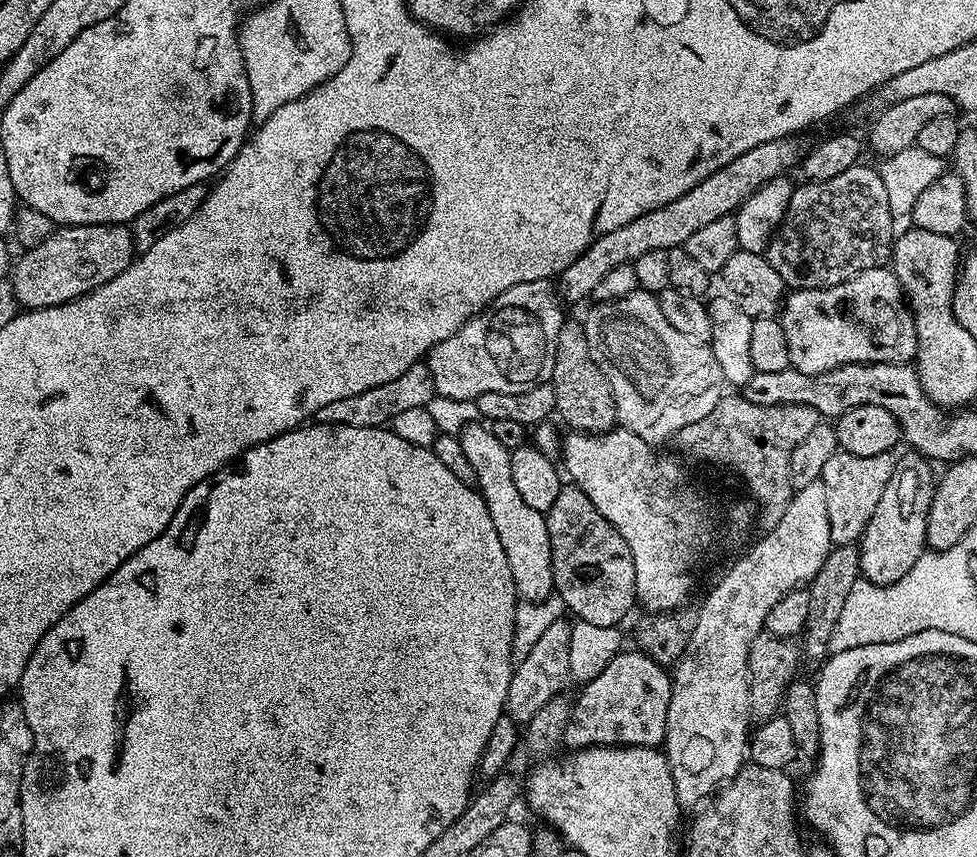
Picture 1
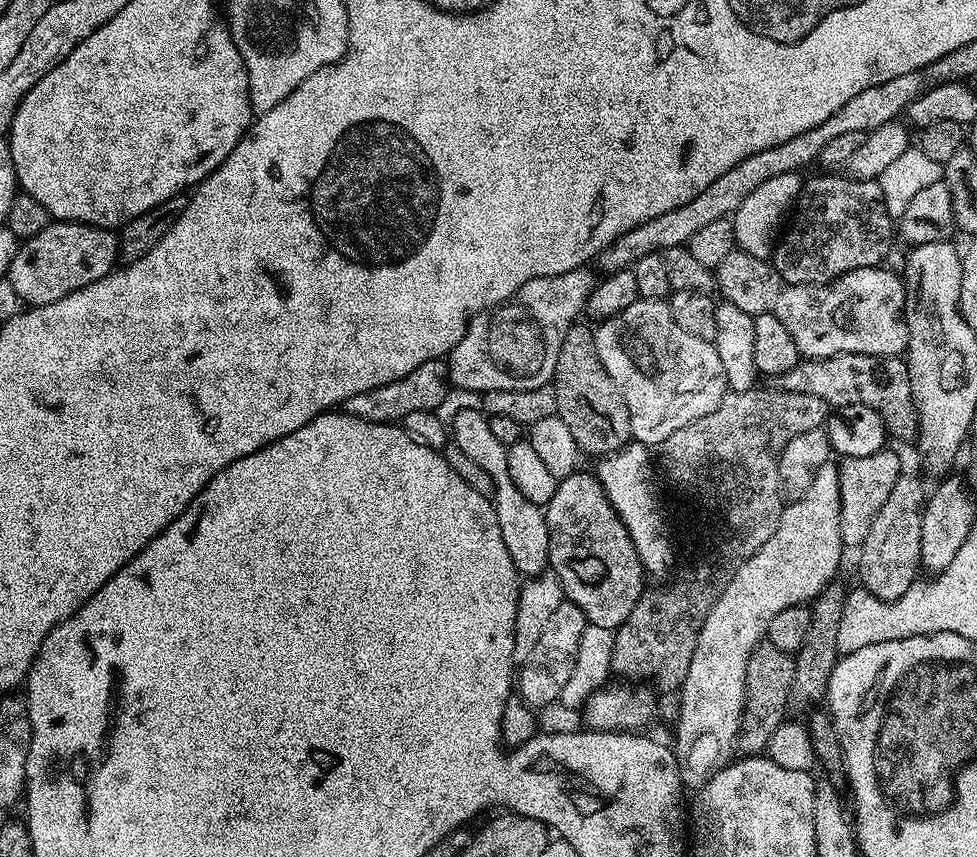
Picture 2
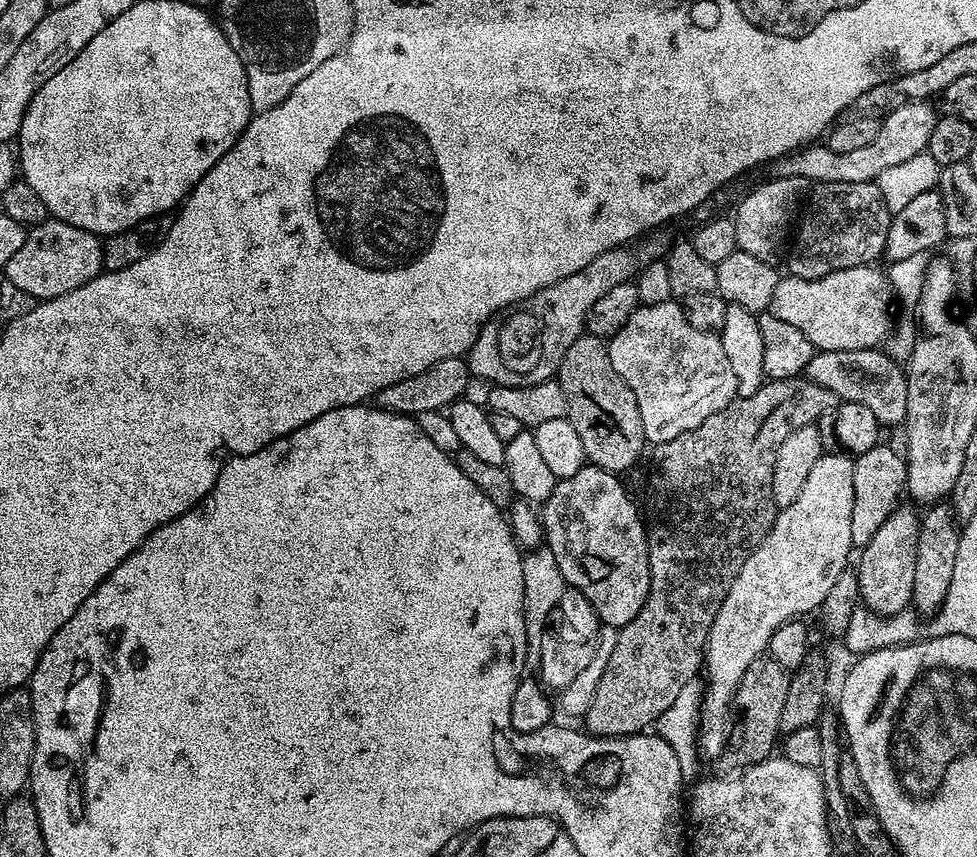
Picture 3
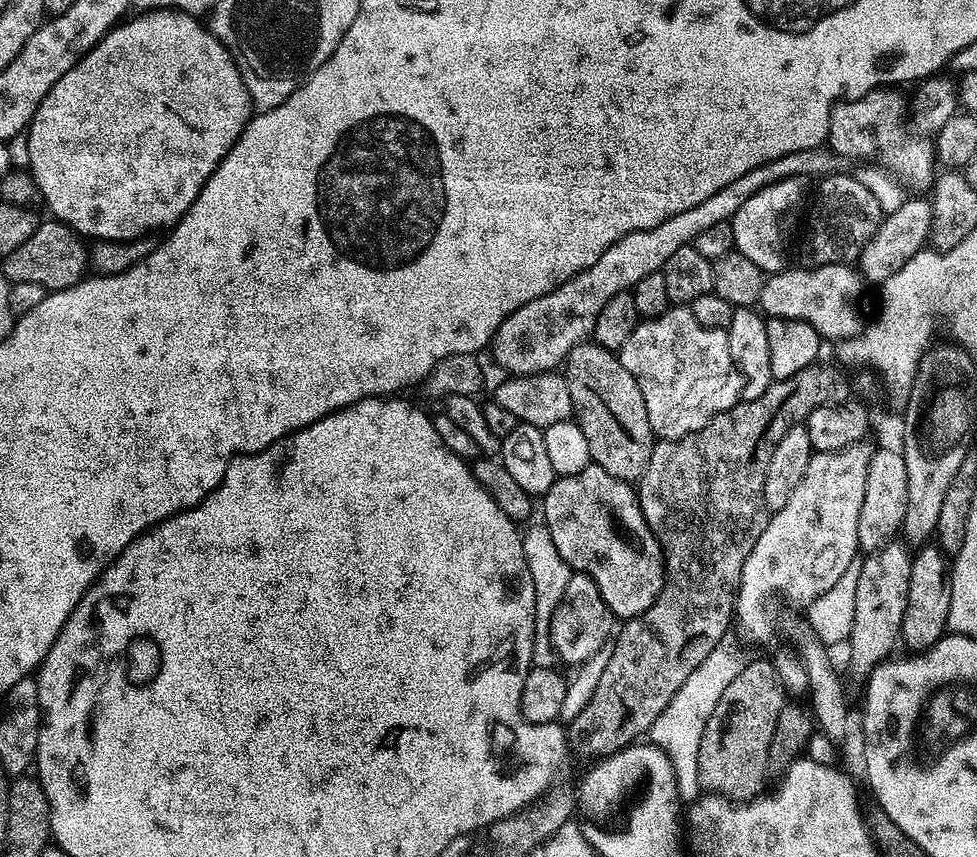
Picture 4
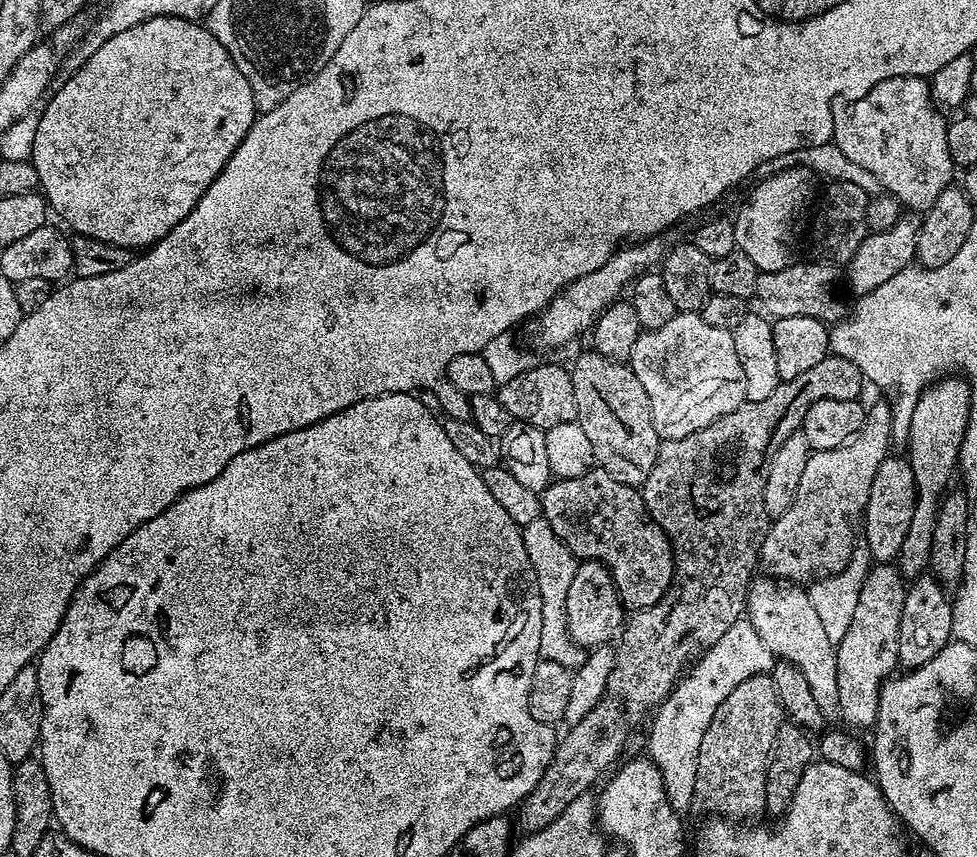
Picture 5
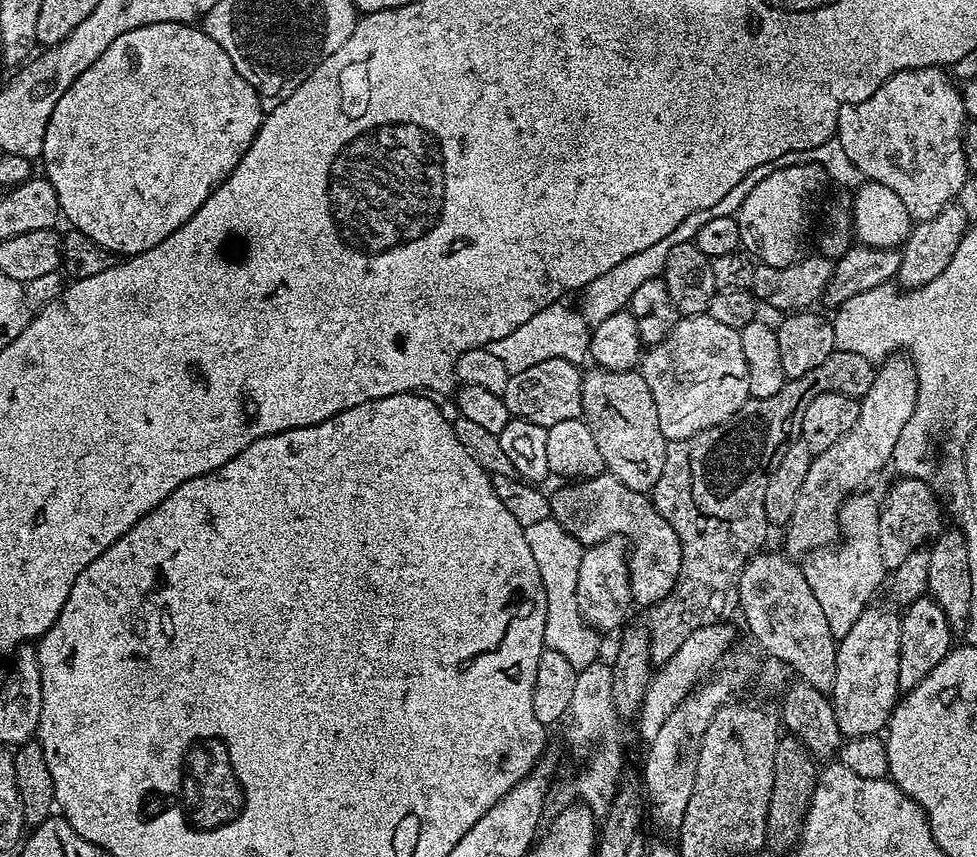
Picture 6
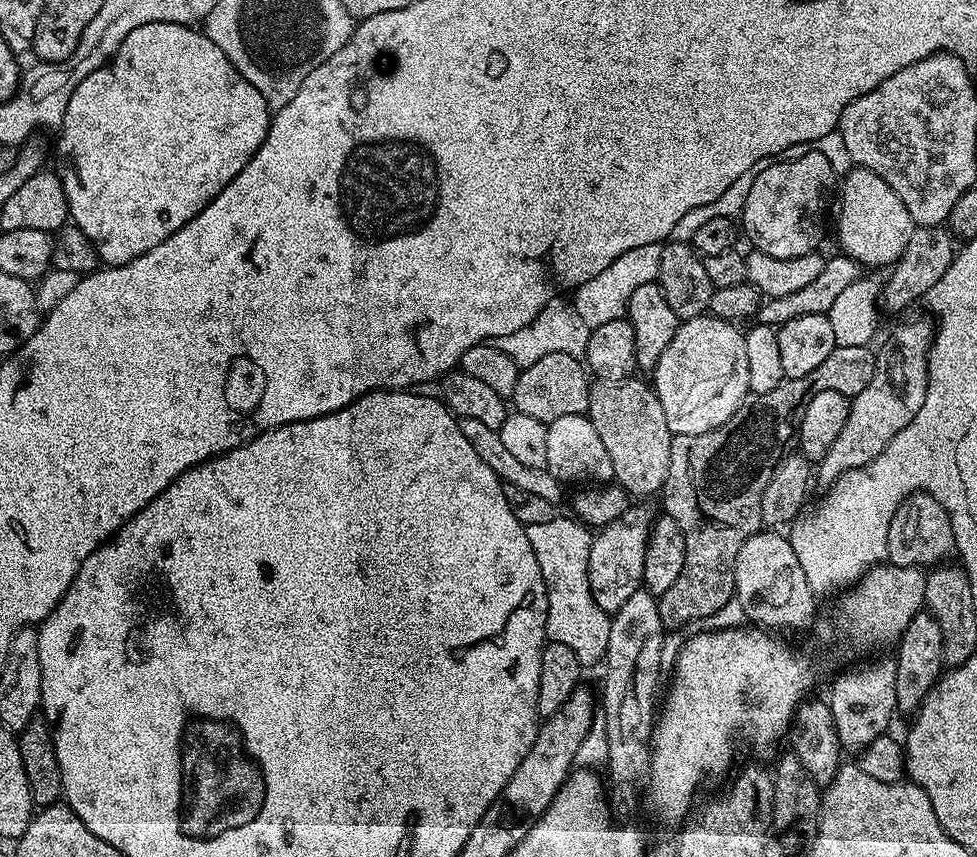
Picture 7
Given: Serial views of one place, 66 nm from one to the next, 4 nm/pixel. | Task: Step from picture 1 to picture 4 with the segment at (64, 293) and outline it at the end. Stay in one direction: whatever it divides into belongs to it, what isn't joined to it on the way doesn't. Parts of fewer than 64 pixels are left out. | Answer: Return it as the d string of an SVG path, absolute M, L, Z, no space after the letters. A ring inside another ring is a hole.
M55 218L37 223L34 234L18 246L2 262L2 275L9 282L32 282L34 286L42 286L48 292L57 292L63 288L74 286L79 280L85 279L88 267L88 250L85 241L73 232L67 224Z

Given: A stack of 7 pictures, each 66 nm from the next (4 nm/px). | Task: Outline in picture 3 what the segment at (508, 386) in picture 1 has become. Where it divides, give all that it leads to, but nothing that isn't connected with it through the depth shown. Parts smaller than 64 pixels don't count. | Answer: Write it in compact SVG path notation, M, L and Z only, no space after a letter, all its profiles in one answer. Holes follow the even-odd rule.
M655 236L648 238L653 240L640 242L645 244L637 243L636 252L632 246L621 246L598 254L598 258L594 258L590 266L582 266L578 274L570 274L570 278L562 278L538 290L503 314L487 320L481 326L471 350L466 353L469 373L475 378L487 380L493 386L534 386L553 379L560 371L566 350L574 346L579 336L585 335L588 312L594 302L598 302L602 294L614 290L614 286L629 283L642 265L651 264L667 253L670 240Z

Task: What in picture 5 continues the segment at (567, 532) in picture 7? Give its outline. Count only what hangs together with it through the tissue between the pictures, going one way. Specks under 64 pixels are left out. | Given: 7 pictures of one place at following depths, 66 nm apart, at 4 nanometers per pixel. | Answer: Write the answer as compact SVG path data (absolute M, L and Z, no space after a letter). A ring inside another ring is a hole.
M544 519L530 522L522 529L526 554L530 554L530 566L534 566L538 578L538 590L542 594L542 642L540 654L545 660L563 661L564 656L574 652L574 645L568 636L566 626L566 594L570 591L570 581L574 579L578 557L561 542L558 534L550 530Z

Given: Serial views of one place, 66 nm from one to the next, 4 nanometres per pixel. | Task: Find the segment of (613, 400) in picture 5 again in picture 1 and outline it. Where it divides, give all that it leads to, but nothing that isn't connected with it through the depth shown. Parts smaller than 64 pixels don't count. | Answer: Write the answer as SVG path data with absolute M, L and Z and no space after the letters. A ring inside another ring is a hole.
M565 319L562 330L558 330L558 342L554 350L554 374L550 382L554 386L554 394L556 395L556 412L569 424L567 426L569 429L599 434L613 431L617 427L618 421L612 391L602 374L602 370L598 370L598 366L594 366L594 362L590 358L590 346L586 346L584 326L579 319Z

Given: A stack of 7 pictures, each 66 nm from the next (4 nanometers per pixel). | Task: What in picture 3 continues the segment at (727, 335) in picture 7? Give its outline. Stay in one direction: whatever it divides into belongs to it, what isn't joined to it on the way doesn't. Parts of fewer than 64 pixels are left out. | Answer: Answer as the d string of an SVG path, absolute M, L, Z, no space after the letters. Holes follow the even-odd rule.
M675 299L637 307L630 314L626 326L622 326L622 330L615 332L607 341L607 346L610 366L614 366L622 382L630 386L638 402L644 439L649 445L670 442L670 438L678 438L678 434L686 434L686 430L702 426L702 422L706 422L710 414L718 414L718 410L725 408L737 397L734 370L730 370L730 362L726 359L726 350L722 350L719 335L715 332L694 330L694 326L690 326L686 318L683 303Z

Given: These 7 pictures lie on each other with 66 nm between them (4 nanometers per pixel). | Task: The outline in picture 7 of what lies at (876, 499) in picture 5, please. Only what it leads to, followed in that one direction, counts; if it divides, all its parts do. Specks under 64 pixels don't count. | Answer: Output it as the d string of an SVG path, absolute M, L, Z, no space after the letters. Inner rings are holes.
M911 492L898 506L894 518L890 518L887 563L894 564L897 568L915 566L917 569L927 569L929 566L945 563L951 557L948 555L951 552L953 555L956 551L956 535L950 522L950 514L946 514L944 507L930 493Z

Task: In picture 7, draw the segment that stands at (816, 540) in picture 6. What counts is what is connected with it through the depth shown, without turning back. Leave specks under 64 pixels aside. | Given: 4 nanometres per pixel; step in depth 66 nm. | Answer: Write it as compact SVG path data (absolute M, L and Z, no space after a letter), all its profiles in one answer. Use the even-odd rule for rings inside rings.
M916 320L913 324L894 329L885 338L884 345L878 348L874 378L870 378L862 394L851 397L850 418L846 418L842 434L838 434L834 446L830 446L830 450L826 450L818 462L818 480L821 480L821 485L830 485L843 472L861 468L878 458L894 434L898 434L898 430L906 430L906 426L914 422L918 410L922 410L928 389L928 352L932 348L934 335L933 321L928 320Z

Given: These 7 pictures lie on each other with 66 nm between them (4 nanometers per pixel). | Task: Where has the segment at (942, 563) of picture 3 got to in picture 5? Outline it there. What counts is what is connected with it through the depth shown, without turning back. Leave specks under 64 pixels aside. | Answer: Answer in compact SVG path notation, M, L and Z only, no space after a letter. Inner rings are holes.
M921 574L911 581L910 587L904 593L902 602L902 618L898 622L898 658L899 667L904 670L911 670L918 666L926 666L938 650L942 650L951 640L952 634L952 600L943 584L936 581L931 574Z

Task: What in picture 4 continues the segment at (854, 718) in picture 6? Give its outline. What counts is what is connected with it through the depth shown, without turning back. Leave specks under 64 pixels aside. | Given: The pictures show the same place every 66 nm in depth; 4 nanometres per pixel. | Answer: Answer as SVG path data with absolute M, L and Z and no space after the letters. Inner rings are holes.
M896 543L883 544L878 551L867 553L863 557L864 565L858 568L852 637L846 642L846 649L852 655L852 668L860 678L867 677L877 664L889 659L895 653L892 651L896 644L898 648L902 614L906 614L906 594L910 591L913 553L903 543Z

